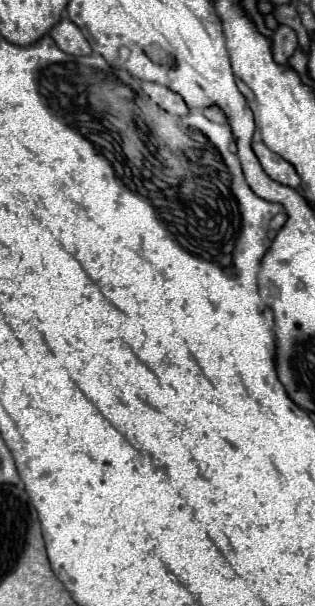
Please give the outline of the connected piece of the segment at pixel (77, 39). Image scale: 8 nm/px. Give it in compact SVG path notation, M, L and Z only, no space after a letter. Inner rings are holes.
M62 19L52 31L50 37L56 41L56 45L68 53L68 55L90 55L92 49L86 41L86 37L82 35L82 31L70 21L70 19Z

